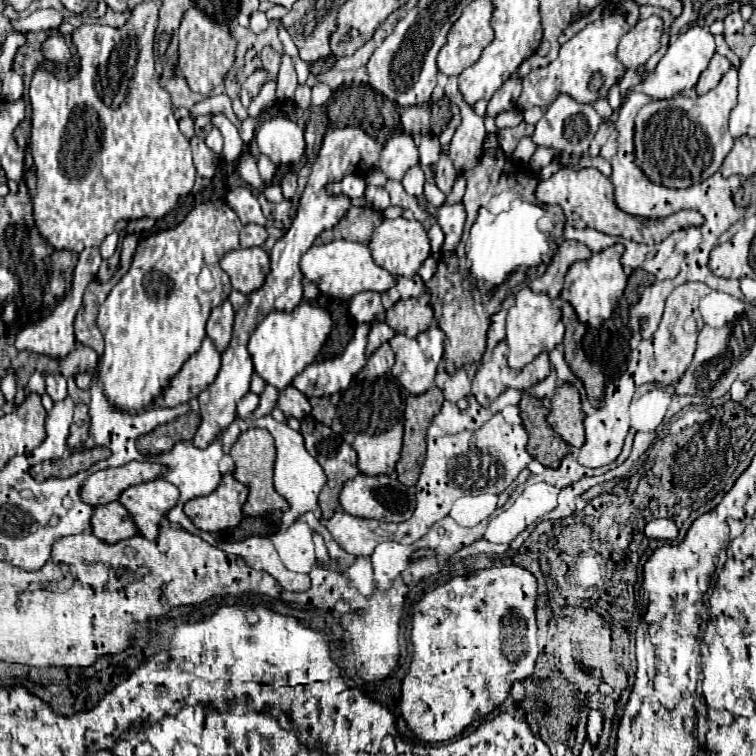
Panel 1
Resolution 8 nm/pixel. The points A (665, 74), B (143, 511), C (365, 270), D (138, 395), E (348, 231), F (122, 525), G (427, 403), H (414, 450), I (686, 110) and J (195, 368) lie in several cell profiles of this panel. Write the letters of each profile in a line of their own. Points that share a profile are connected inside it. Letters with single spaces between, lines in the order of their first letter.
A
B
C
D
E
F
G H
I
J

